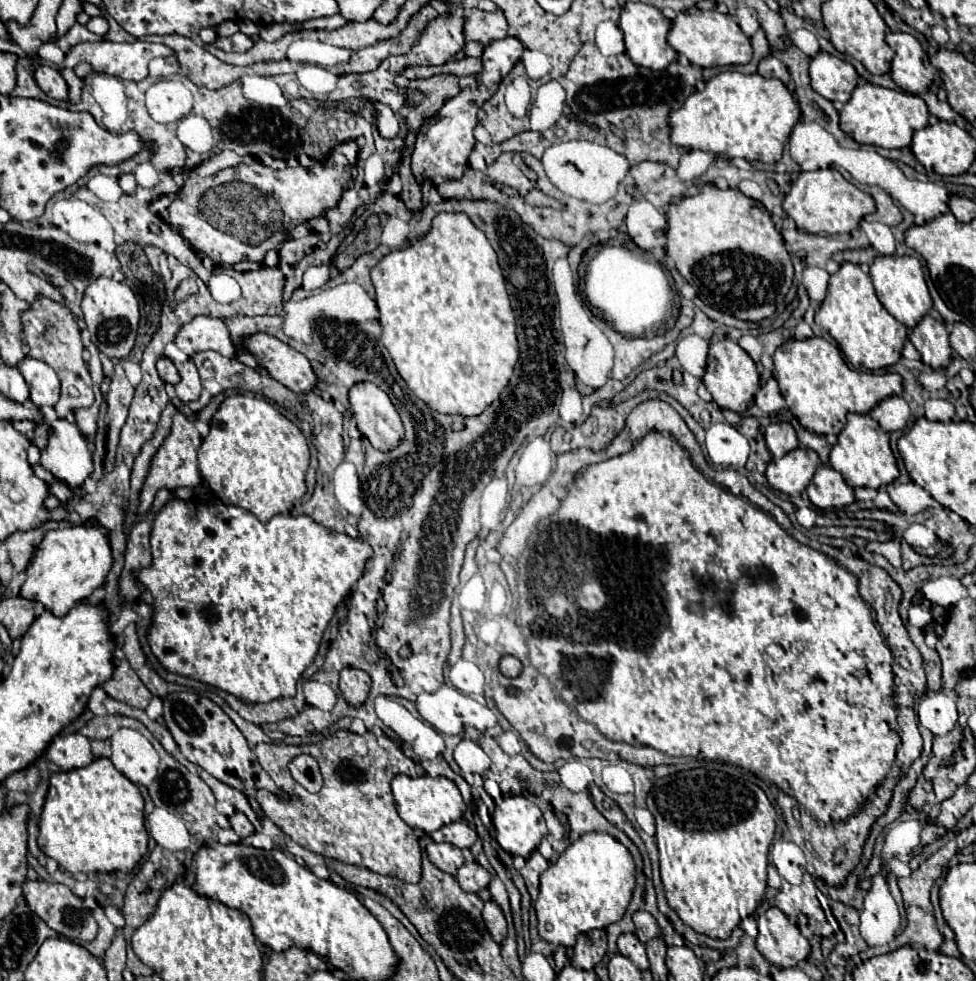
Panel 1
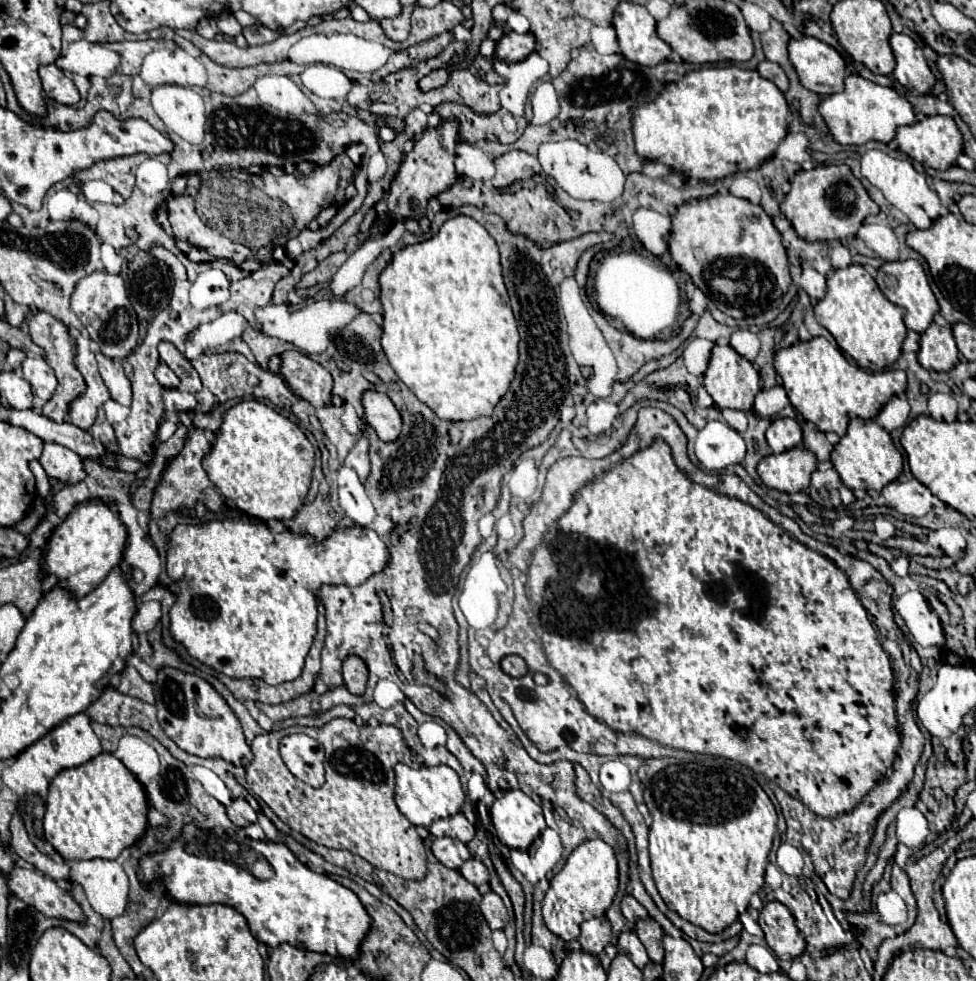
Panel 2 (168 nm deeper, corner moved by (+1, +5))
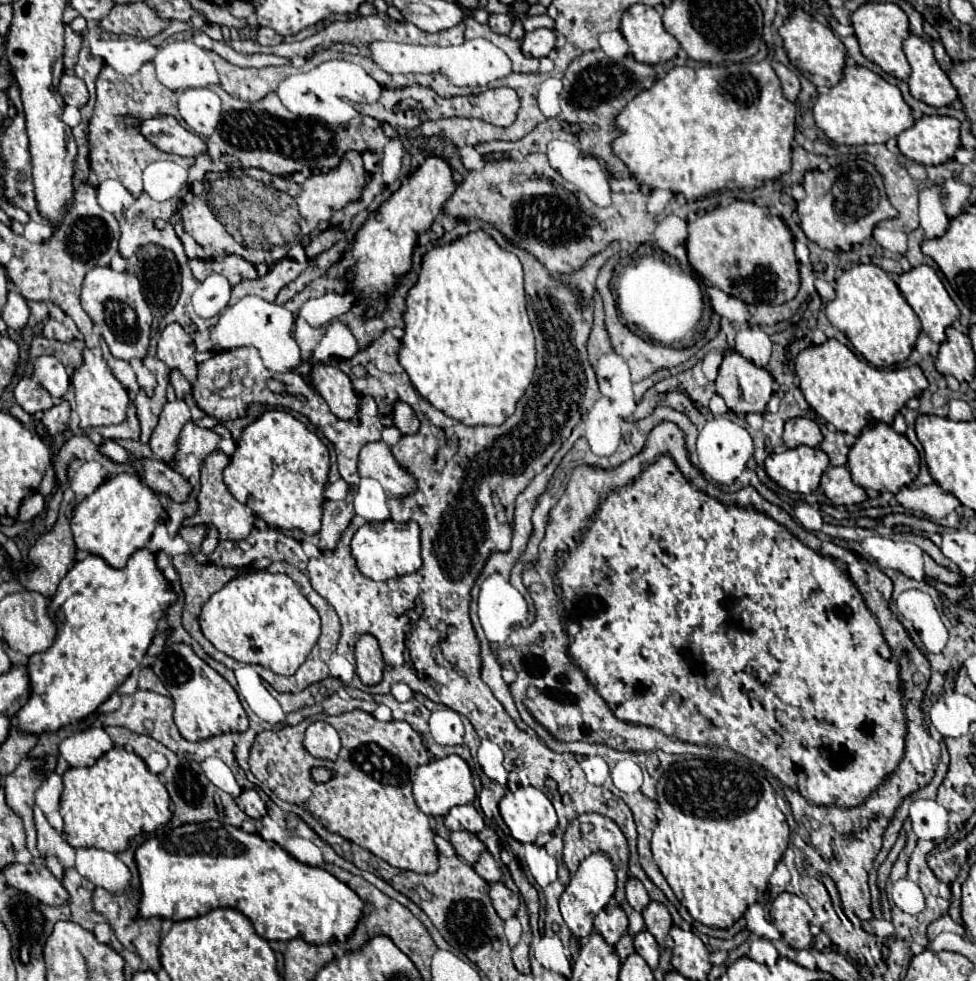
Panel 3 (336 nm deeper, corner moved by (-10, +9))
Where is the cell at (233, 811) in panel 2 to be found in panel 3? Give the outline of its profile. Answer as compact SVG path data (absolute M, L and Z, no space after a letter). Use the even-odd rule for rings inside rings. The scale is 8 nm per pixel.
M245 789L237 799L235 803L239 805L241 811L245 811L245 815L249 815L251 819L261 819L267 815L267 809L265 809L265 801L259 797L259 793L255 789Z

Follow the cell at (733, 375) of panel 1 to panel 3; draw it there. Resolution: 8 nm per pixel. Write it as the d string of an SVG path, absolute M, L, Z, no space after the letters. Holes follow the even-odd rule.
M727 351L725 357L723 357L723 363L719 367L719 375L715 379L715 385L717 385L717 393L725 399L727 407L741 415L741 413L763 413L769 397L773 395L773 375L763 369L763 367L757 367L753 361L741 357L737 351Z

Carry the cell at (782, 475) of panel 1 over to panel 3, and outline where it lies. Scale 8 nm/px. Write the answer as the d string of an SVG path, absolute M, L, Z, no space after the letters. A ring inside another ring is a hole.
M795 447L783 453L771 453L765 459L767 475L787 491L811 493L819 487L829 457L819 447Z

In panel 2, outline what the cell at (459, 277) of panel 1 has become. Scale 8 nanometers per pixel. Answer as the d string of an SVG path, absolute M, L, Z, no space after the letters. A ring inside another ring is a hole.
M458 215L454 219L448 219L440 231L422 243L416 245L408 245L402 251L398 251L394 255L394 259L390 261L390 265L382 271L380 275L380 301L384 307L384 333L382 333L382 349L388 357L390 367L396 371L396 375L400 377L400 381L424 403L428 405L440 419L446 421L468 421L468 419L478 419L478 417L486 417L494 413L494 407L498 405L498 401L506 395L514 375L516 375L516 365L518 365L518 343L520 343L520 335L518 335L518 327L516 327L516 319L512 307L510 307L510 297L502 279L502 267L500 267L500 255L498 255L498 245L494 243L494 239L490 237L490 233L476 223L470 217Z

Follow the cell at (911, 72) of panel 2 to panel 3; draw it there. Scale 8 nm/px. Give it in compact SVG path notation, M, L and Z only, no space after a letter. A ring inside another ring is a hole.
M909 35L903 41L903 51L911 65L911 75L907 79L911 95L933 107L951 105L957 97L957 89L941 71L931 43L917 35Z

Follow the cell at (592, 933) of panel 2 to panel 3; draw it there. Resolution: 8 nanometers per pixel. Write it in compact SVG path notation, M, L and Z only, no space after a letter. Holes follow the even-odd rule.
M611 899L595 917L595 929L609 945L615 945L619 937L627 933L627 915L615 899Z

